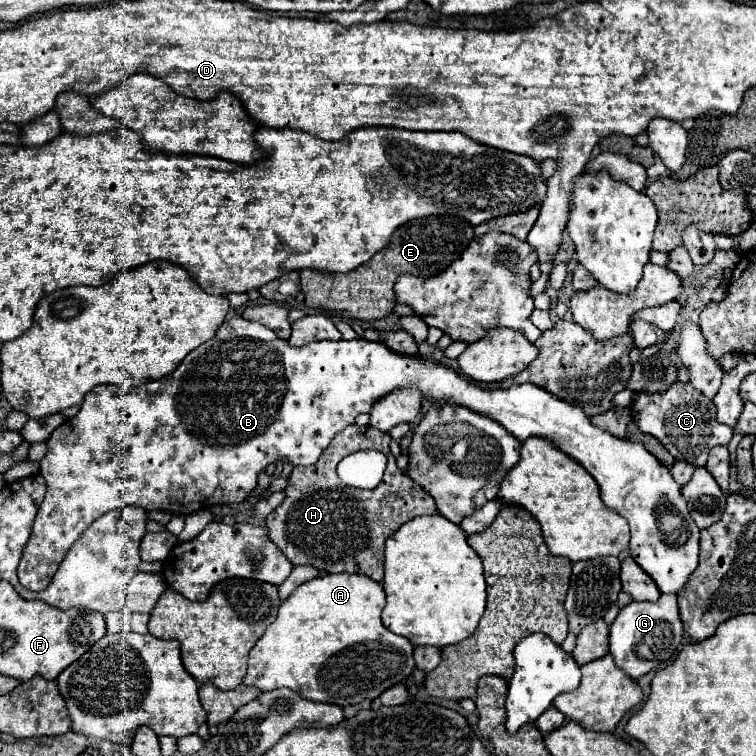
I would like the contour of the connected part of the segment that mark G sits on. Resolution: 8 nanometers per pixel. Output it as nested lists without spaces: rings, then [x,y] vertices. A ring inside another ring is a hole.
[[[662,595],[656,603],[632,601],[630,605],[626,605],[610,625],[608,647],[618,669],[622,669],[630,679],[638,679],[658,667],[662,661],[668,661],[676,653],[680,639],[682,621],[678,615],[676,595]]]

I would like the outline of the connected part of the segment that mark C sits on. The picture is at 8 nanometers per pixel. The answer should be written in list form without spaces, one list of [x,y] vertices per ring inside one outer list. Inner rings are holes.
[[[676,381],[664,393],[636,393],[632,401],[632,417],[642,433],[654,435],[674,459],[684,459],[702,467],[708,453],[716,445],[726,445],[732,439],[732,429],[716,421],[714,403],[700,391],[692,389],[690,383]]]

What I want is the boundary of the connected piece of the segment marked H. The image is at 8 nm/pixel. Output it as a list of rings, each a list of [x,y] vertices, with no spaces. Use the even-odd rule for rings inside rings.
[[[350,425],[348,429],[342,429],[334,439],[332,445],[322,453],[320,461],[316,465],[308,467],[295,466],[288,477],[288,487],[284,489],[284,501],[266,517],[268,537],[270,541],[288,557],[292,565],[314,565],[320,571],[326,573],[360,573],[368,575],[370,579],[382,581],[384,577],[384,541],[400,529],[406,521],[418,517],[418,515],[434,515],[436,505],[434,499],[406,473],[402,473],[396,465],[396,457],[390,453],[390,441],[392,437],[388,433],[382,433],[378,429]],[[360,449],[374,449],[382,451],[388,457],[388,467],[384,473],[384,479],[380,485],[372,491],[354,489],[346,485],[336,485],[336,465],[342,457],[360,451]]]

